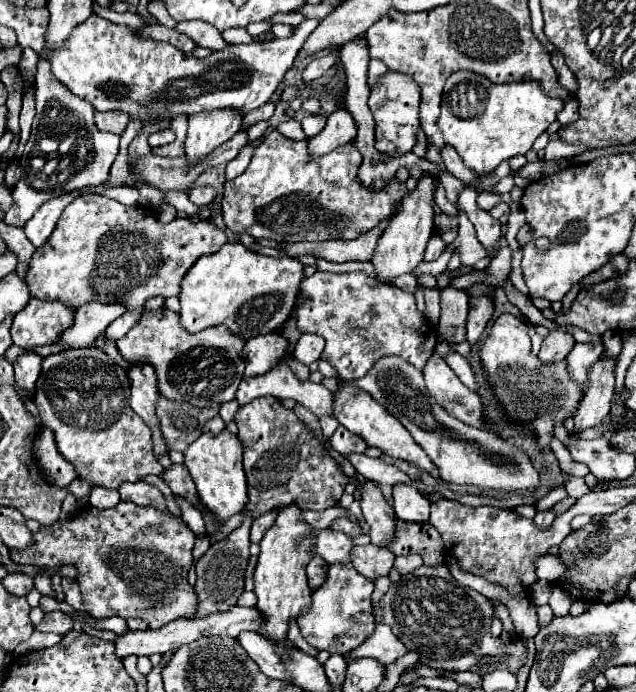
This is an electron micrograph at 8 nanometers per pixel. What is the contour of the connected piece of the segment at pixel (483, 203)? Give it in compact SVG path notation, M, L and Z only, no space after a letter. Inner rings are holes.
M482 191L478 195L478 207L482 207L484 211L490 211L494 205L500 203L500 197L502 195L498 195L498 193L486 193L486 191Z

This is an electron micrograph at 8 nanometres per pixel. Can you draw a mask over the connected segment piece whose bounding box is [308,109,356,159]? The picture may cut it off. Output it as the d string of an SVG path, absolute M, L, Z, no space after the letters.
M338 109L328 117L326 127L318 135L308 139L308 153L314 159L322 157L334 151L336 147L350 143L354 137L356 137L356 123L352 115L344 109Z

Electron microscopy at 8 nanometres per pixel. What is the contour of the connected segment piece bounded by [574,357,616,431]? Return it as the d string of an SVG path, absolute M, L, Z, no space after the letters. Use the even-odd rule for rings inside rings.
M600 359L590 369L590 387L580 401L580 407L574 415L576 431L584 431L586 427L596 427L610 413L610 401L614 395L614 363L610 359Z

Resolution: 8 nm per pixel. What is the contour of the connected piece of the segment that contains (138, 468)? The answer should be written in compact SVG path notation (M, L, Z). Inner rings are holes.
M96 347L68 349L42 359L42 373L36 383L34 403L42 425L54 431L56 447L70 461L82 479L90 479L102 487L118 489L124 481L140 481L144 475L160 475L164 467L152 453L150 429L130 409L130 379L126 371Z

